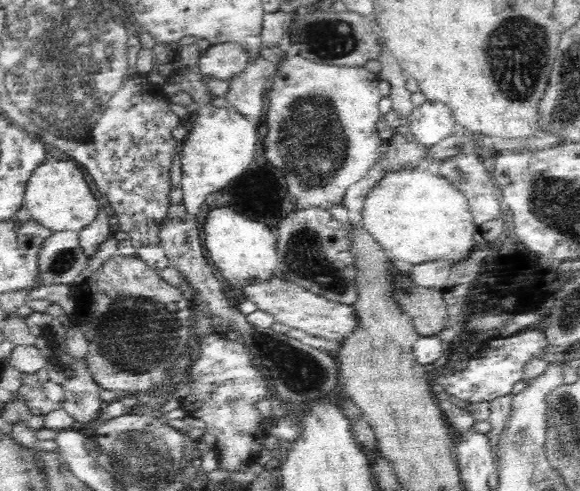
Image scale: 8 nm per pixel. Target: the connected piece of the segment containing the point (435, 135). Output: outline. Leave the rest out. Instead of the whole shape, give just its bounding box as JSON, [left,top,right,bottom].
[406,102,456,149]

